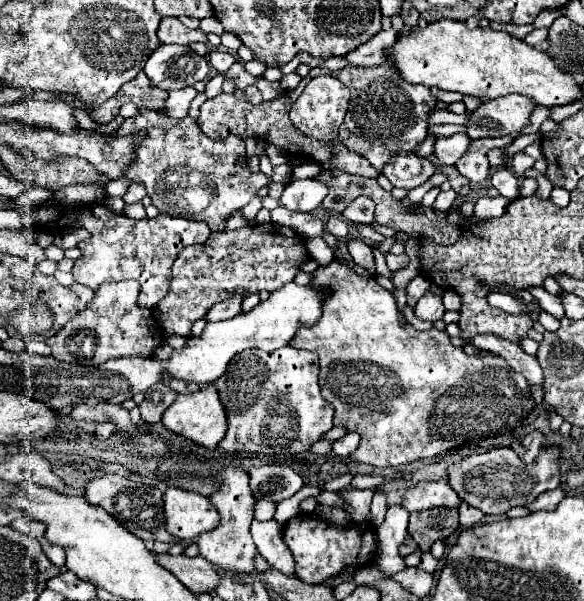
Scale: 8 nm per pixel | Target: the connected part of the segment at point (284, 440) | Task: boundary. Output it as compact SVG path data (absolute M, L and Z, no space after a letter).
M292 346L274 352L248 348L234 356L222 378L212 382L226 408L228 430L218 444L224 452L252 452L266 456L300 454L332 428L334 408L320 394L318 356Z

